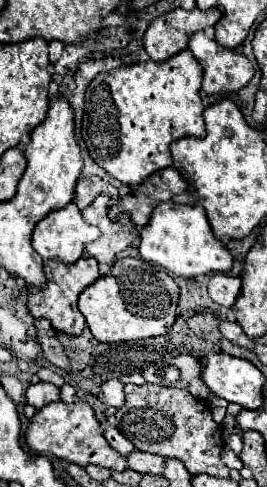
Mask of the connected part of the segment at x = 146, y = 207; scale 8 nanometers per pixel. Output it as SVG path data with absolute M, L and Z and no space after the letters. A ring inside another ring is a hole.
M164 168L160 172L154 172L138 186L140 186L138 190L132 188L130 194L126 194L124 198L120 198L110 206L112 220L118 220L120 214L130 214L136 226L146 226L158 202L168 202L172 200L174 194L188 188L182 182L182 176L174 168Z

